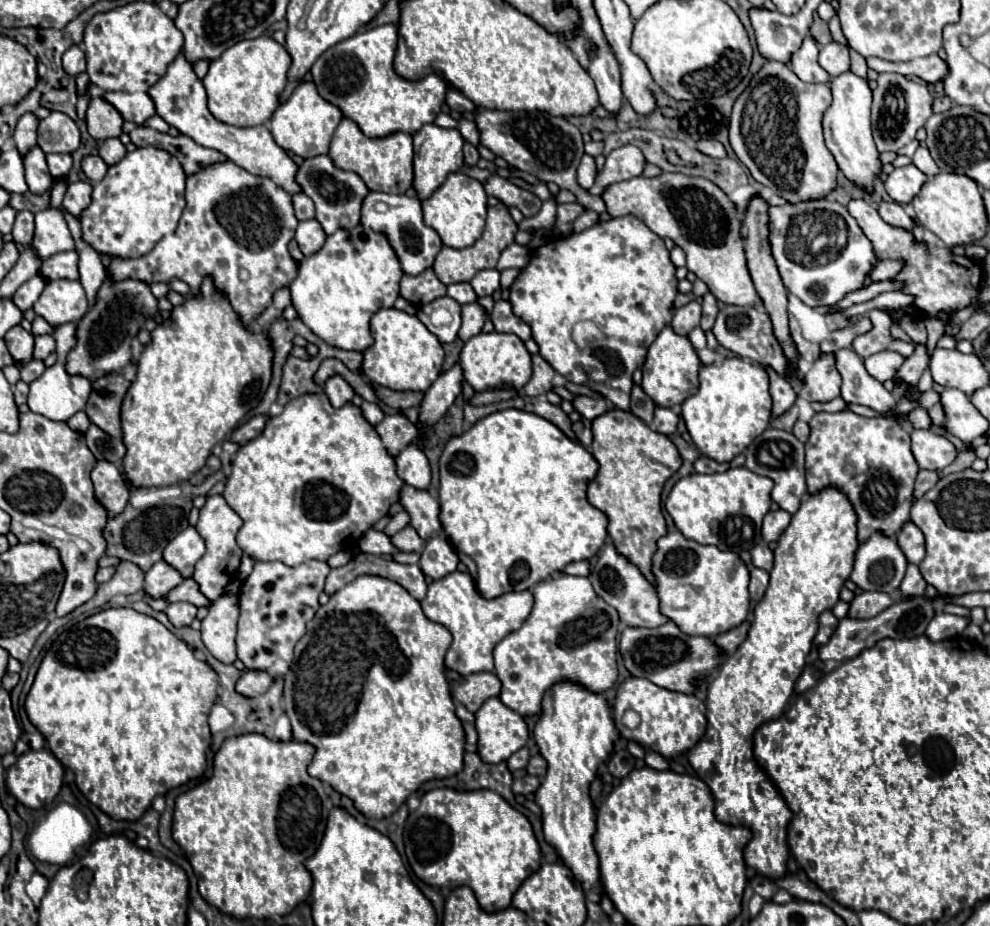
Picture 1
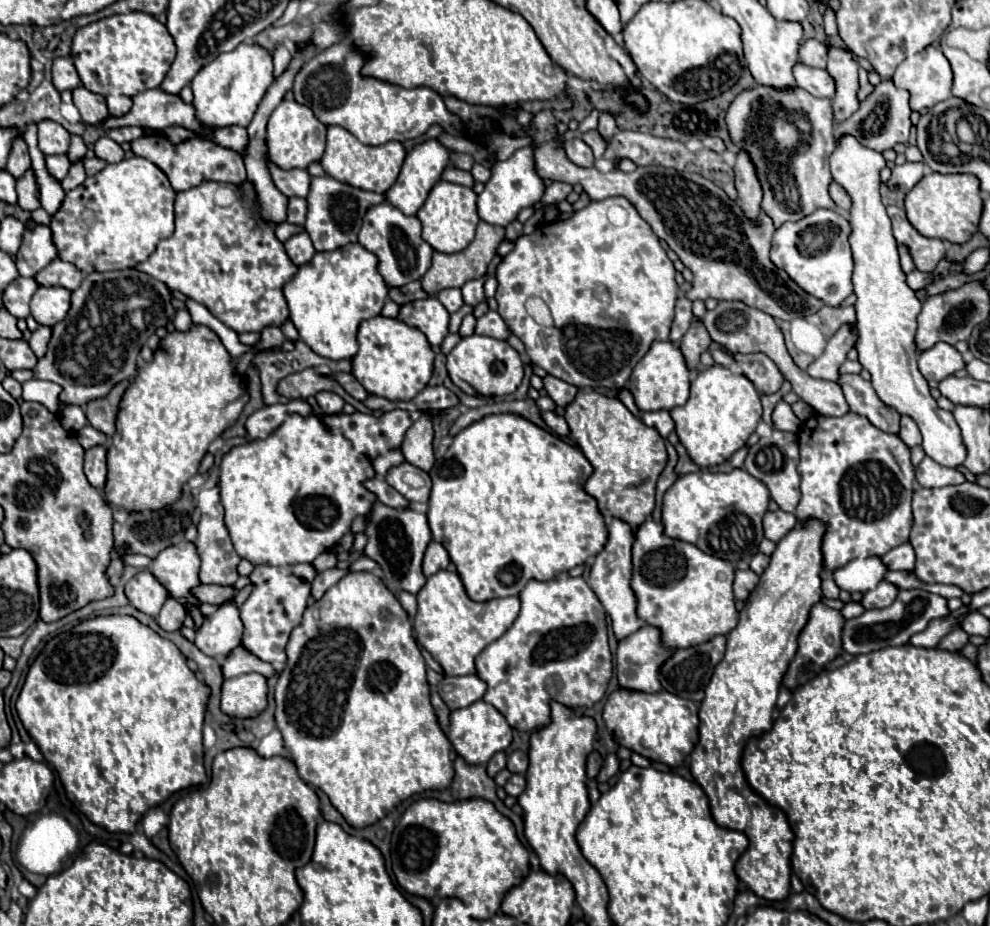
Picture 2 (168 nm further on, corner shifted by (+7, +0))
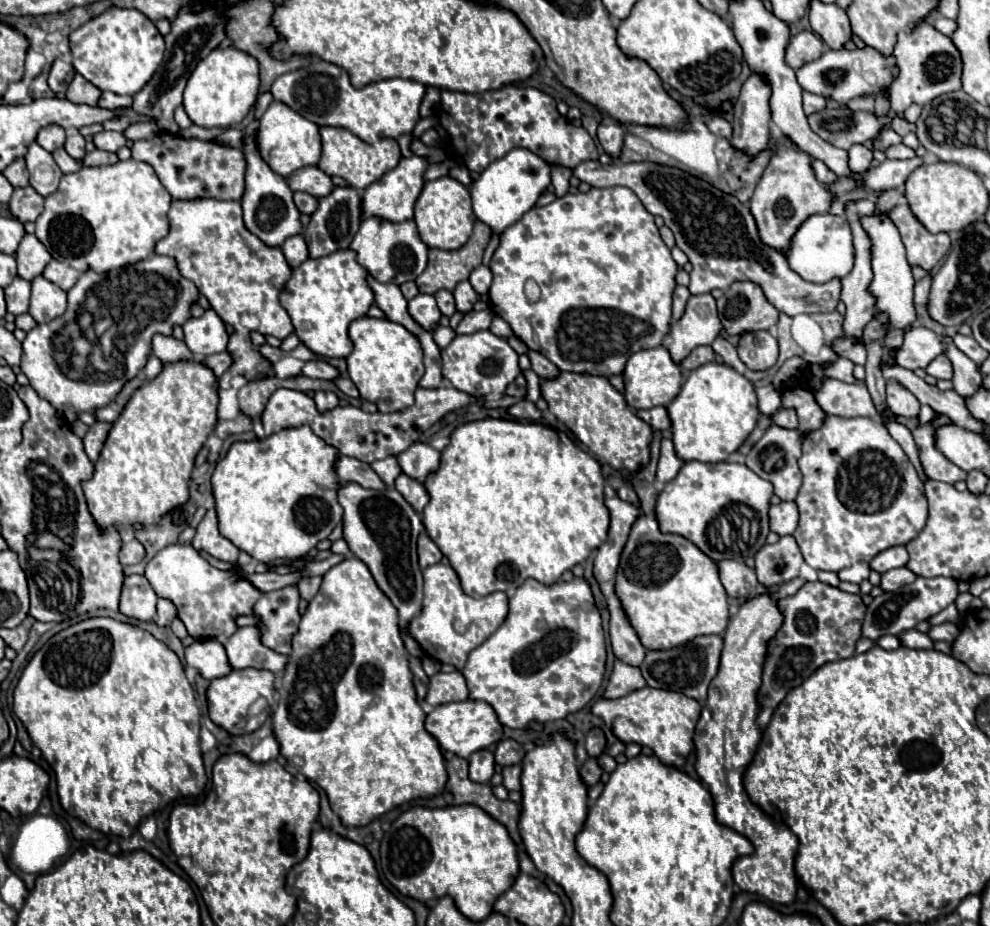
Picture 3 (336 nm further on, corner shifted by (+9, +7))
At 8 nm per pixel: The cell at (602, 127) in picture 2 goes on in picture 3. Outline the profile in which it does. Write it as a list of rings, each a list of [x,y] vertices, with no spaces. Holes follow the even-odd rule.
[[[598,125],[598,141],[604,147],[604,151],[612,157],[618,157],[620,149],[622,149],[622,141],[624,141],[624,131],[616,125]]]

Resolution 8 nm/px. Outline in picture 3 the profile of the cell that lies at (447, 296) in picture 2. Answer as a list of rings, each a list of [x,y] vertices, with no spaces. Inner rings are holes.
[[[444,289],[444,291],[438,291],[434,297],[436,297],[436,301],[438,301],[438,309],[440,309],[444,315],[450,317],[450,315],[456,311],[454,295],[452,295],[450,291],[446,291],[446,289]]]

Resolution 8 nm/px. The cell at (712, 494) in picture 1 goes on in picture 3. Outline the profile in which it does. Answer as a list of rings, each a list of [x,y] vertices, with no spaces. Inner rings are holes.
[[[686,461],[678,475],[664,485],[656,503],[656,519],[662,533],[676,533],[690,539],[700,551],[704,551],[714,561],[736,559],[744,561],[746,557],[754,557],[760,547],[766,543],[768,529],[768,507],[772,497],[772,483],[758,477],[742,463],[702,463],[702,461]]]

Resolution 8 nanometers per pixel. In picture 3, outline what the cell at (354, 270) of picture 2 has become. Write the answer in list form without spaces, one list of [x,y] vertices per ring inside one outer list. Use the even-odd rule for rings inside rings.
[[[338,249],[326,257],[310,257],[296,267],[280,293],[280,303],[288,311],[296,335],[312,353],[320,357],[348,357],[352,353],[348,325],[352,319],[368,313],[374,303],[374,291],[368,285],[368,271],[356,261],[356,253]]]

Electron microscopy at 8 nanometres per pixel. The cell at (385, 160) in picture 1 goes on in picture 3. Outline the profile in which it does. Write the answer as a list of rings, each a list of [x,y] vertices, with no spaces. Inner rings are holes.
[[[320,127],[320,135],[322,135],[322,157],[318,167],[328,175],[338,175],[346,179],[350,187],[360,191],[364,191],[368,185],[378,181],[390,169],[394,169],[402,157],[396,139],[380,139],[374,145],[370,145],[364,143],[354,133],[340,127]]]

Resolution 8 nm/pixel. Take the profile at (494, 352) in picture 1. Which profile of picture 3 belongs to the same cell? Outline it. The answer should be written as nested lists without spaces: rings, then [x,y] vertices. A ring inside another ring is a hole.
[[[476,331],[470,335],[456,335],[454,341],[442,351],[442,375],[458,389],[470,395],[504,393],[506,387],[520,373],[518,353],[508,345],[506,339],[492,331]]]

